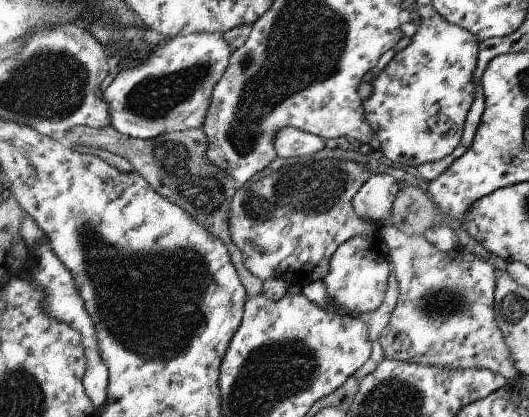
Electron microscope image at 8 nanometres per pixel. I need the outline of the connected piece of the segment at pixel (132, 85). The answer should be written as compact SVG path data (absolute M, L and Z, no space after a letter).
M194 33L194 35L157 36L158 49L142 63L123 67L115 81L105 91L113 111L113 126L127 136L142 139L160 138L165 133L176 133L204 128L210 115L214 87L229 69L233 48L223 33Z

